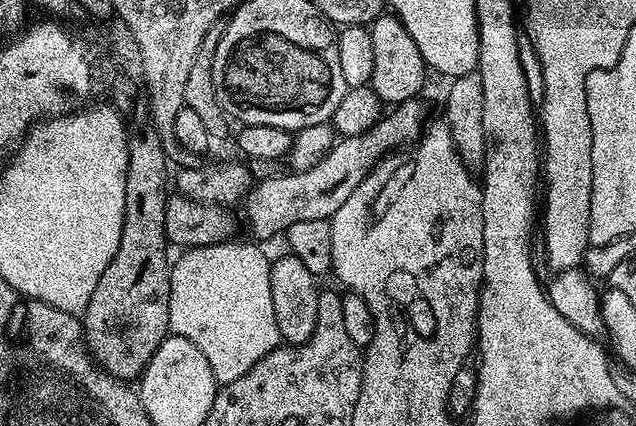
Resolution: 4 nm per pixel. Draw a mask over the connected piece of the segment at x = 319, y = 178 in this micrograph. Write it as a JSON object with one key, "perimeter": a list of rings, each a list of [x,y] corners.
{"perimeter":[[[422,99],[406,100],[394,105],[365,134],[336,139],[334,146],[317,162],[317,166],[304,172],[284,171],[284,176],[271,176],[254,185],[242,201],[241,209],[247,215],[247,228],[254,239],[264,242],[270,236],[282,237],[296,222],[330,220],[341,210],[345,198],[357,190],[361,181],[374,170],[384,156],[410,145],[423,135],[429,115],[423,109]]]}

